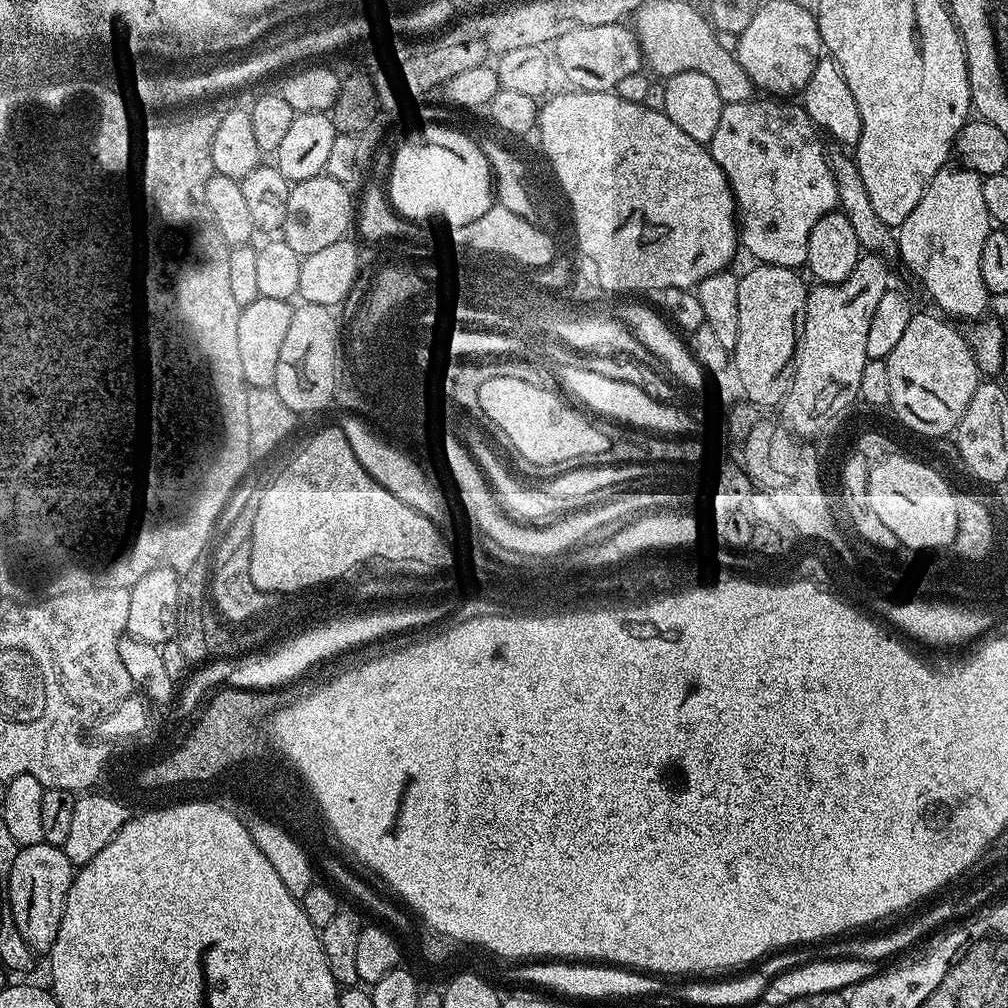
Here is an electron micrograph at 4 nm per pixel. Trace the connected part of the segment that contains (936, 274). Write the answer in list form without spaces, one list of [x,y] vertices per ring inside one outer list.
[[[945,166],[938,170],[938,174],[934,174],[934,178],[926,186],[926,194],[922,194],[922,202],[918,202],[918,206],[914,206],[914,211],[910,213],[910,218],[900,224],[898,252],[900,248],[905,266],[912,271],[913,278],[928,291],[929,298],[941,308],[937,309],[945,317],[975,322],[987,313],[984,311],[988,308],[988,300],[990,301],[986,282],[982,280],[982,246],[986,246],[986,238],[993,231],[994,225],[988,219],[986,201],[982,199],[981,175],[971,168],[952,167]]]

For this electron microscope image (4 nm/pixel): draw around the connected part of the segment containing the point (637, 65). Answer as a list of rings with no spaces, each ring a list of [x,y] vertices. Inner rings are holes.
[[[627,23],[611,24],[610,26],[581,26],[578,30],[570,30],[562,34],[554,45],[554,51],[558,62],[564,71],[563,79],[568,80],[573,89],[582,92],[610,92],[615,90],[618,82],[630,74],[641,71],[642,57],[640,55],[640,43],[636,41],[636,33]]]

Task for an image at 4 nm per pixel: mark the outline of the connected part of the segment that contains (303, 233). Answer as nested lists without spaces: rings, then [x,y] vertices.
[[[321,174],[297,181],[291,187],[290,198],[287,199],[286,220],[280,232],[288,246],[303,258],[343,239],[349,233],[347,230],[349,226],[351,229],[353,220],[354,198],[351,192],[332,175]]]

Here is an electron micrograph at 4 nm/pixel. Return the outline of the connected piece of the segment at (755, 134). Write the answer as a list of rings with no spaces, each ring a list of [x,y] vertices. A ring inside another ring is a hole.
[[[753,98],[751,100],[743,100],[742,102],[734,102],[733,104],[725,104],[724,109],[722,110],[722,118],[718,118],[718,130],[714,130],[714,138],[712,139],[712,143],[710,145],[710,151],[712,157],[714,158],[714,162],[718,162],[718,166],[722,166],[722,170],[726,174],[726,178],[730,182],[730,186],[732,187],[732,197],[736,200],[736,214],[738,217],[739,224],[739,232],[738,232],[738,240],[742,245],[743,251],[744,248],[749,252],[753,257],[751,258],[753,261],[759,262],[761,264],[773,264],[774,266],[786,266],[787,268],[794,268],[797,270],[803,269],[808,262],[808,247],[810,246],[810,230],[814,230],[814,226],[816,223],[823,218],[826,214],[830,214],[831,212],[837,211],[838,205],[840,203],[840,195],[838,194],[838,186],[836,185],[836,179],[834,178],[834,174],[832,173],[832,165],[830,163],[829,153],[824,153],[824,144],[820,139],[822,139],[821,133],[818,131],[815,124],[813,124],[812,119],[806,114],[806,110],[799,103],[796,104],[788,104],[792,102],[785,102],[780,98],[764,98],[768,100],[759,100],[759,98]]]

